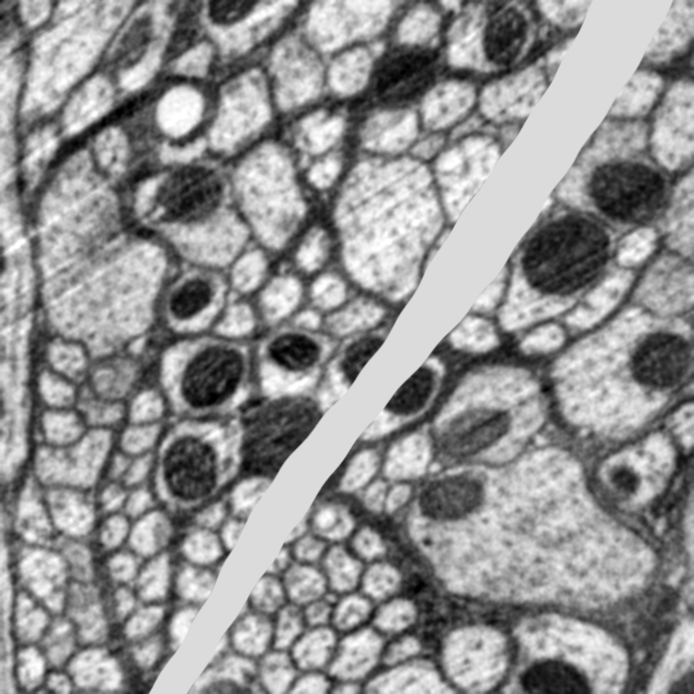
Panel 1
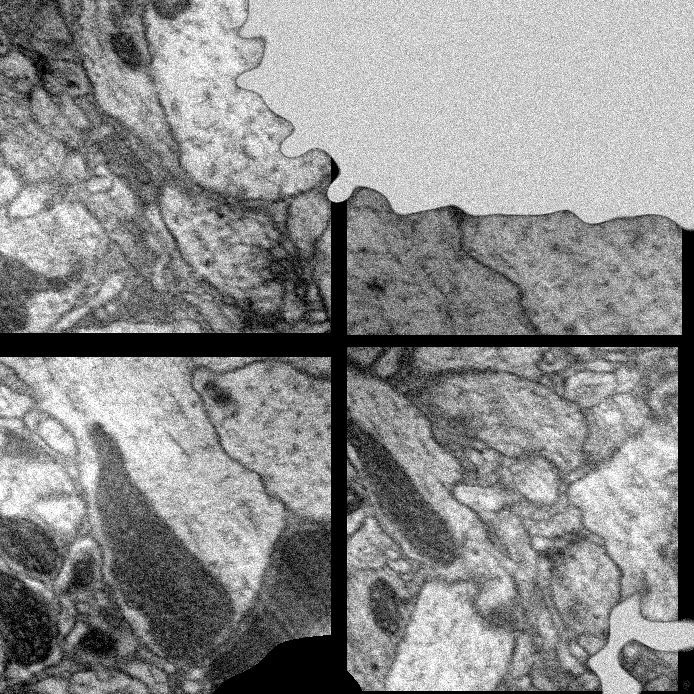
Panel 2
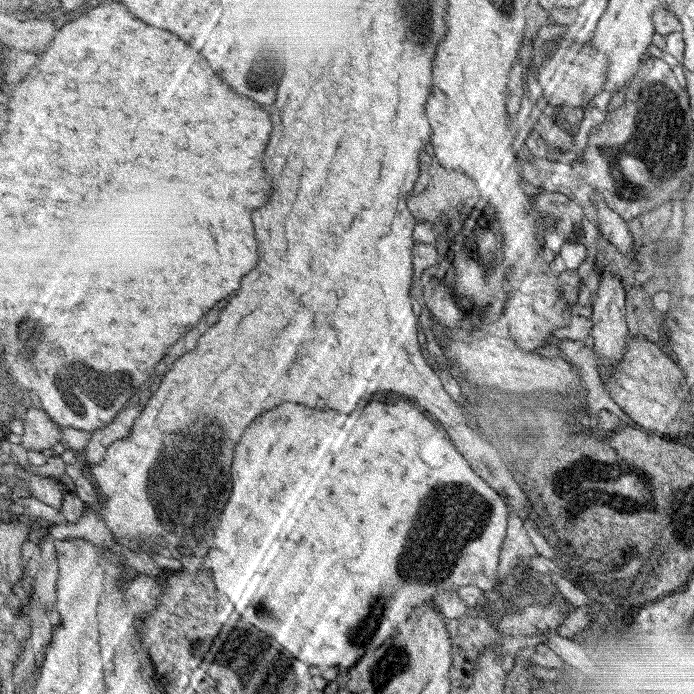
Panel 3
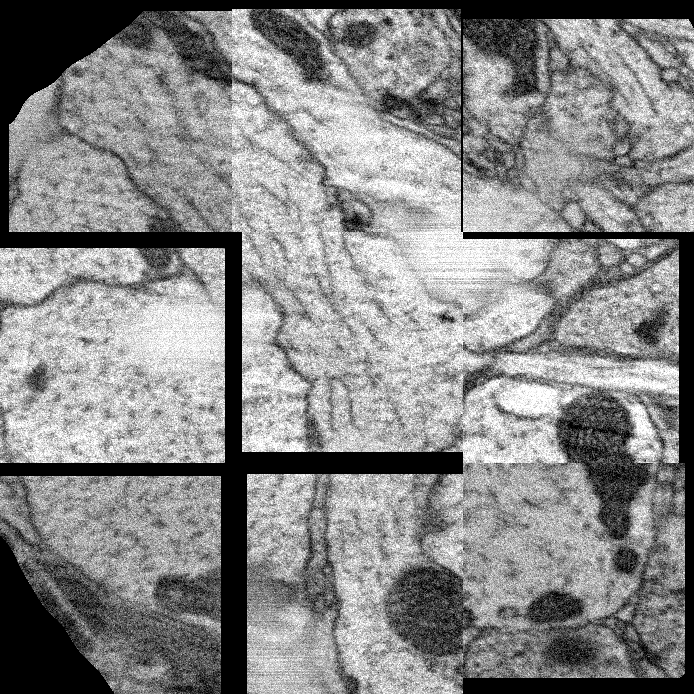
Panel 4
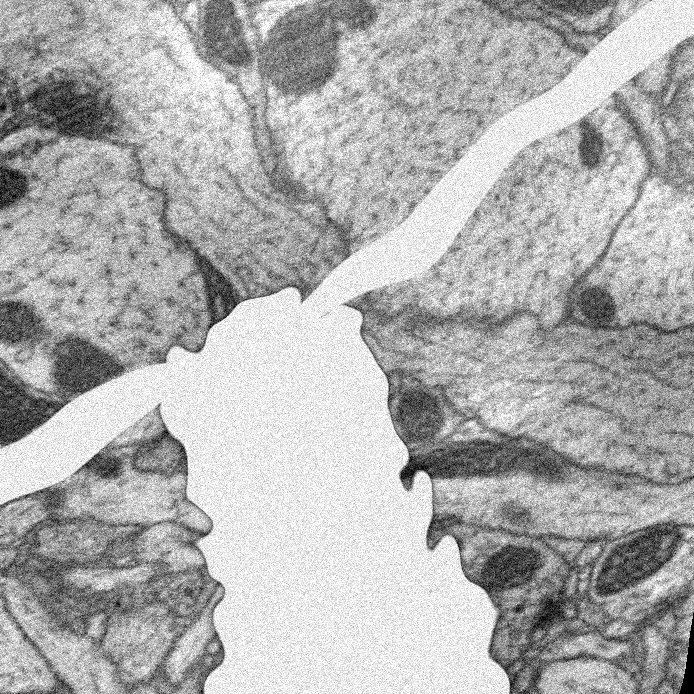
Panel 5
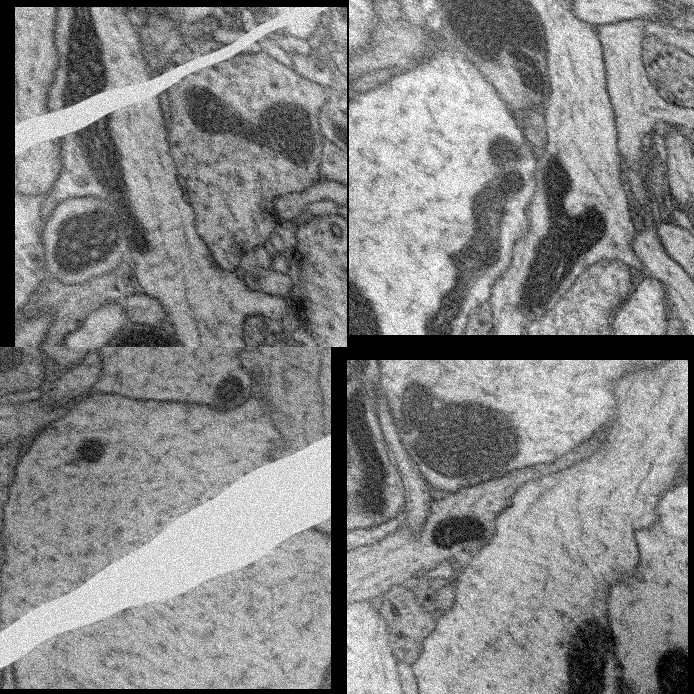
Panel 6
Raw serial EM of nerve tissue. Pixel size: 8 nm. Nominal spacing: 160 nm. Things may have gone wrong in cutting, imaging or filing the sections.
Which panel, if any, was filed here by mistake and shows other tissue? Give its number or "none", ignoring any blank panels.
1

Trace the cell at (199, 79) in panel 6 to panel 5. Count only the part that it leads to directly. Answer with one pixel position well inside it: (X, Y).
(498, 586)

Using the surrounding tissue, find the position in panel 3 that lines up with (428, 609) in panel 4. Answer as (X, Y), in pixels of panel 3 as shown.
(199, 500)

